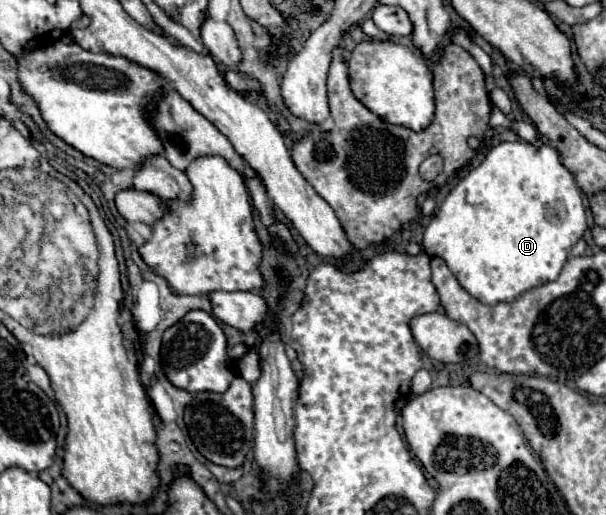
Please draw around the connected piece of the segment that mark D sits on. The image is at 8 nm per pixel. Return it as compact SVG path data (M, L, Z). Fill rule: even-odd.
M528 141L500 143L486 159L472 169L450 191L424 231L424 251L442 257L460 285L486 305L514 301L520 293L556 279L566 263L572 245L588 229L582 193L570 171L560 163L558 151L550 145L536 147Z

